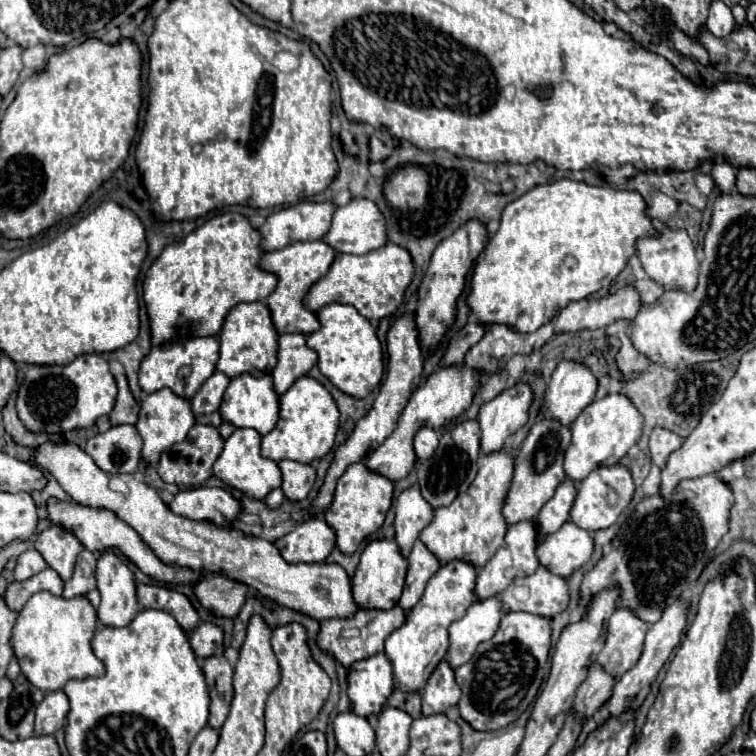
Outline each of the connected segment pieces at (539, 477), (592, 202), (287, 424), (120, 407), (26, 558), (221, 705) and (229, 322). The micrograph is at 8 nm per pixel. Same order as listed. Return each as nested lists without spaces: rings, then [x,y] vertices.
[[[540,419],[532,429],[530,435],[524,439],[516,459],[514,459],[514,475],[512,485],[504,499],[502,515],[508,525],[520,521],[534,521],[542,509],[542,505],[554,495],[556,487],[564,481],[564,451],[570,443],[570,427],[564,427],[550,419]]]
[[[560,179],[560,181],[554,181],[554,183],[536,185],[528,193],[524,193],[522,197],[518,197],[516,201],[512,201],[512,203],[508,203],[504,207],[502,219],[500,219],[500,229],[496,231],[492,241],[484,247],[484,259],[480,263],[476,263],[476,267],[474,267],[472,293],[468,295],[468,305],[470,305],[472,313],[480,319],[480,323],[488,323],[488,325],[492,325],[492,323],[508,323],[508,325],[516,327],[516,331],[532,333],[538,327],[542,327],[544,323],[548,323],[570,301],[580,301],[580,299],[592,295],[594,291],[598,291],[602,281],[616,279],[618,273],[626,267],[628,259],[636,253],[636,239],[648,237],[648,235],[650,237],[658,237],[660,233],[652,225],[652,217],[646,211],[646,201],[642,199],[642,195],[638,191],[620,191],[620,189],[612,189],[608,185],[586,185],[584,181],[572,181],[572,179]]]
[[[304,375],[280,397],[280,419],[276,427],[262,437],[262,455],[272,461],[292,459],[300,463],[322,459],[334,447],[338,423],[340,411],[330,391],[314,377]]]
[[[118,375],[116,383],[118,383],[118,397],[116,397],[116,405],[110,413],[110,423],[112,425],[116,425],[116,423],[132,423],[134,425],[138,421],[140,407],[130,393],[126,375]]]
[[[28,549],[28,551],[24,551],[18,557],[18,565],[14,569],[14,577],[16,577],[16,581],[24,581],[24,579],[28,579],[28,577],[44,571],[46,567],[48,565],[46,565],[44,557],[36,549]]]
[[[212,655],[202,659],[202,671],[206,675],[206,683],[210,687],[210,699],[212,699],[208,723],[214,729],[220,729],[224,719],[228,717],[230,701],[234,697],[234,687],[232,687],[234,669],[224,655]]]
[[[254,301],[254,303],[238,303],[236,307],[230,309],[224,327],[220,331],[220,359],[216,363],[218,371],[224,371],[228,377],[236,377],[242,375],[244,371],[254,373],[254,375],[264,375],[264,371],[272,371],[278,363],[278,331],[274,327],[270,309],[262,303],[262,301]]]

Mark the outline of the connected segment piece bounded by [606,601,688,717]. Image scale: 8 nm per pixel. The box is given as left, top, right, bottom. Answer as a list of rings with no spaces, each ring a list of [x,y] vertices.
[[[676,601],[672,607],[668,607],[662,615],[662,619],[658,623],[654,623],[648,633],[646,633],[646,643],[644,643],[644,651],[642,651],[642,657],[640,661],[630,669],[626,671],[614,685],[612,689],[612,697],[606,701],[606,707],[610,711],[610,717],[618,717],[626,711],[632,709],[632,703],[636,703],[636,697],[638,693],[644,691],[644,687],[650,687],[650,683],[656,679],[658,671],[664,667],[664,663],[668,661],[672,649],[680,643],[680,637],[682,637],[682,631],[686,627],[686,609],[688,605],[682,603],[682,601]]]

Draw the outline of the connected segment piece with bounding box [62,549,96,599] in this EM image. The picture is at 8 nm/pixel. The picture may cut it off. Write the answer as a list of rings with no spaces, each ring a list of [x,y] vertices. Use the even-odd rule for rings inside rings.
[[[82,549],[82,553],[78,555],[78,561],[76,561],[74,575],[64,585],[62,597],[70,599],[70,597],[76,597],[76,595],[86,595],[90,589],[94,589],[96,587],[94,569],[96,569],[94,553],[88,551],[88,549]]]

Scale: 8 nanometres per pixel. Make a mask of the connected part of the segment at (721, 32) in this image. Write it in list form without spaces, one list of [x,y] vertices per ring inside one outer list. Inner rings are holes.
[[[714,1],[710,5],[710,15],[708,15],[708,21],[706,21],[706,27],[712,35],[716,37],[726,37],[734,31],[736,23],[732,19],[732,13],[730,9],[722,3],[722,1]]]

